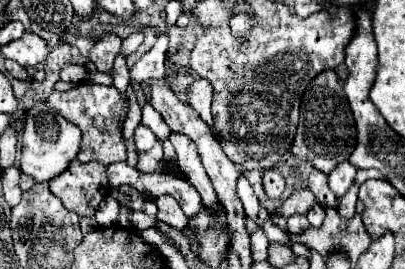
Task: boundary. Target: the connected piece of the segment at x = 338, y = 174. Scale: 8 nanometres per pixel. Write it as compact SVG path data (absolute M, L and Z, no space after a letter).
M346 162L346 164L338 164L338 168L334 168L328 178L330 178L330 188L334 194L342 196L342 192L346 192L346 188L350 188L350 184L354 182L356 176L356 168Z

